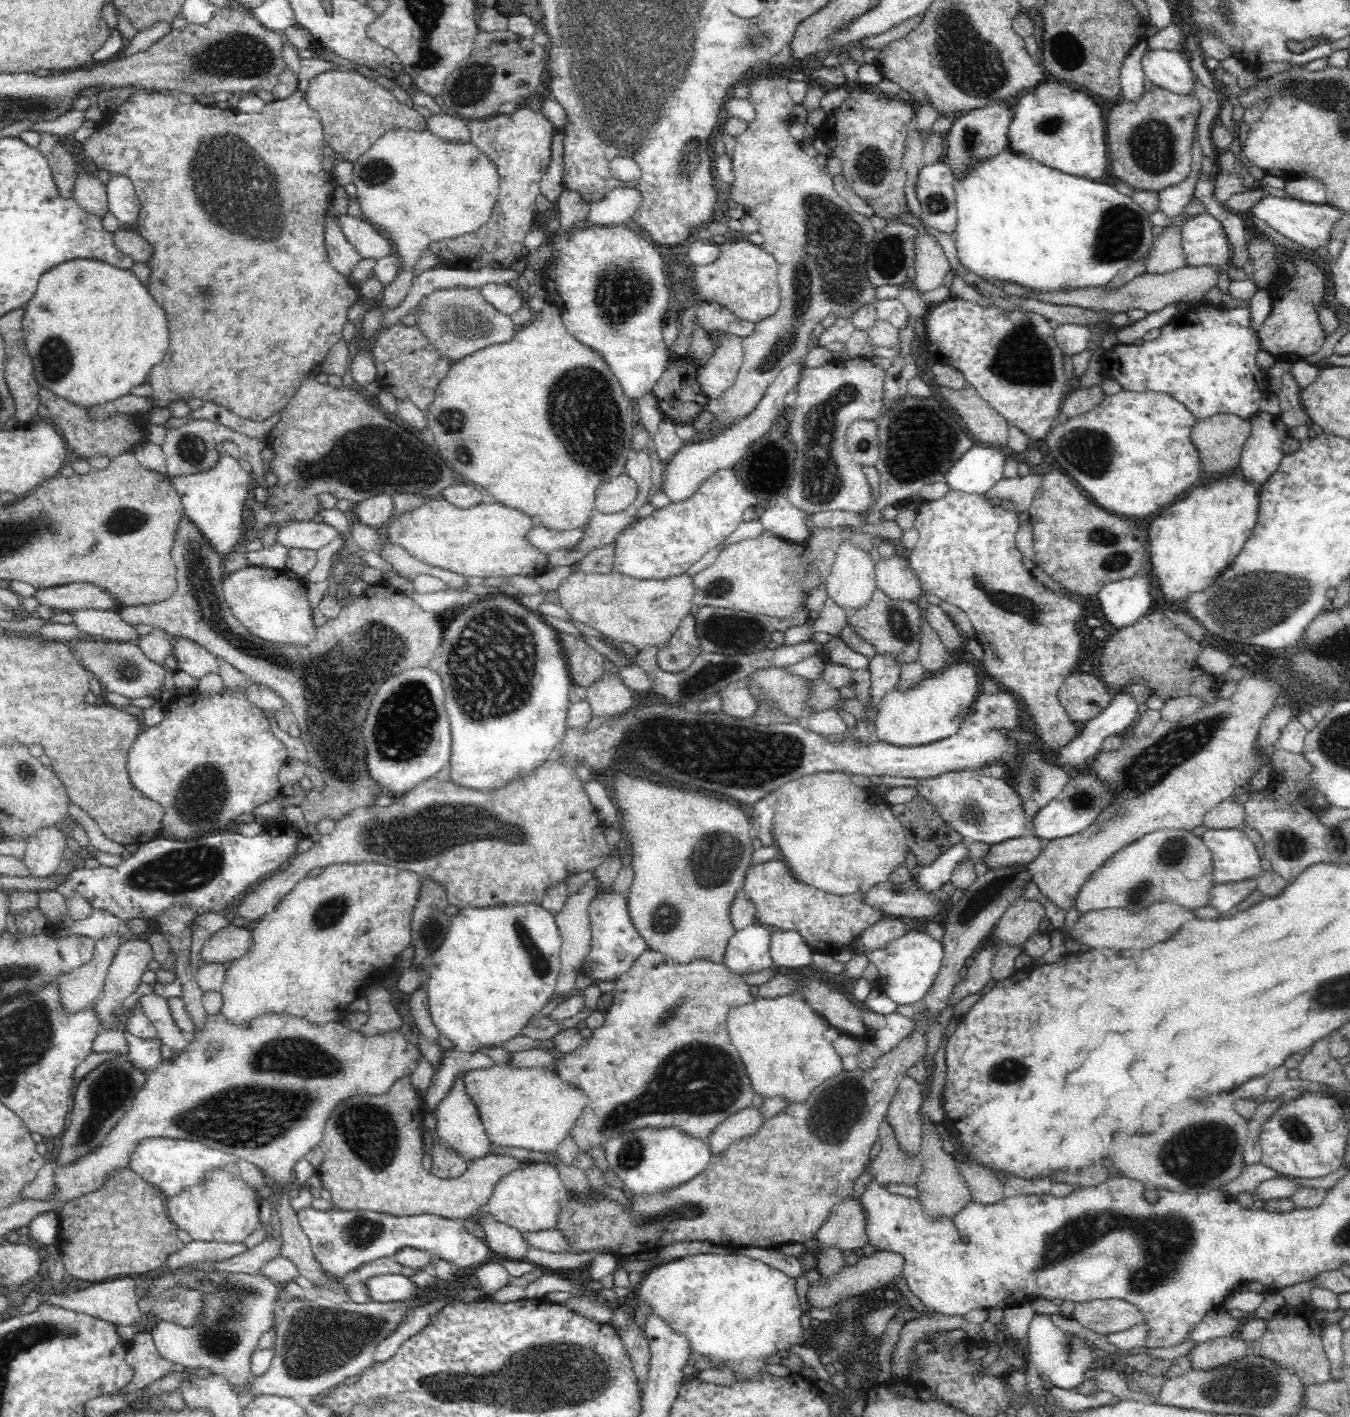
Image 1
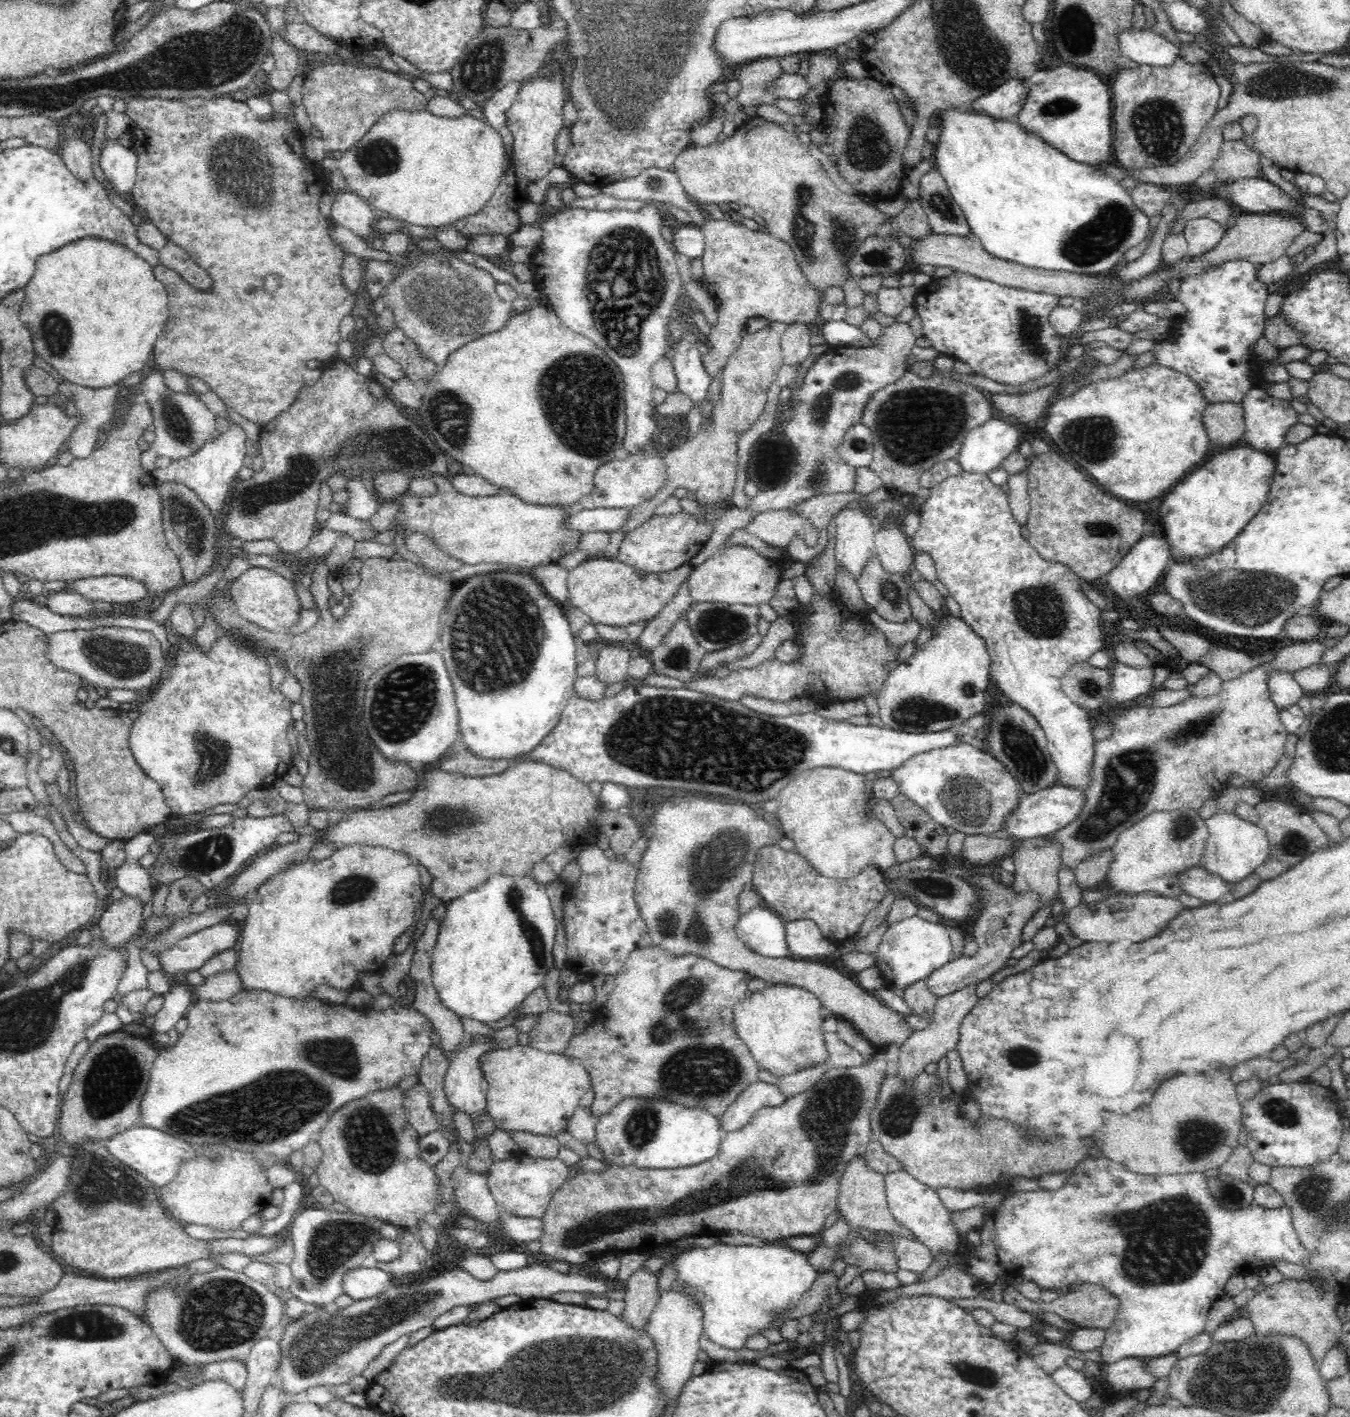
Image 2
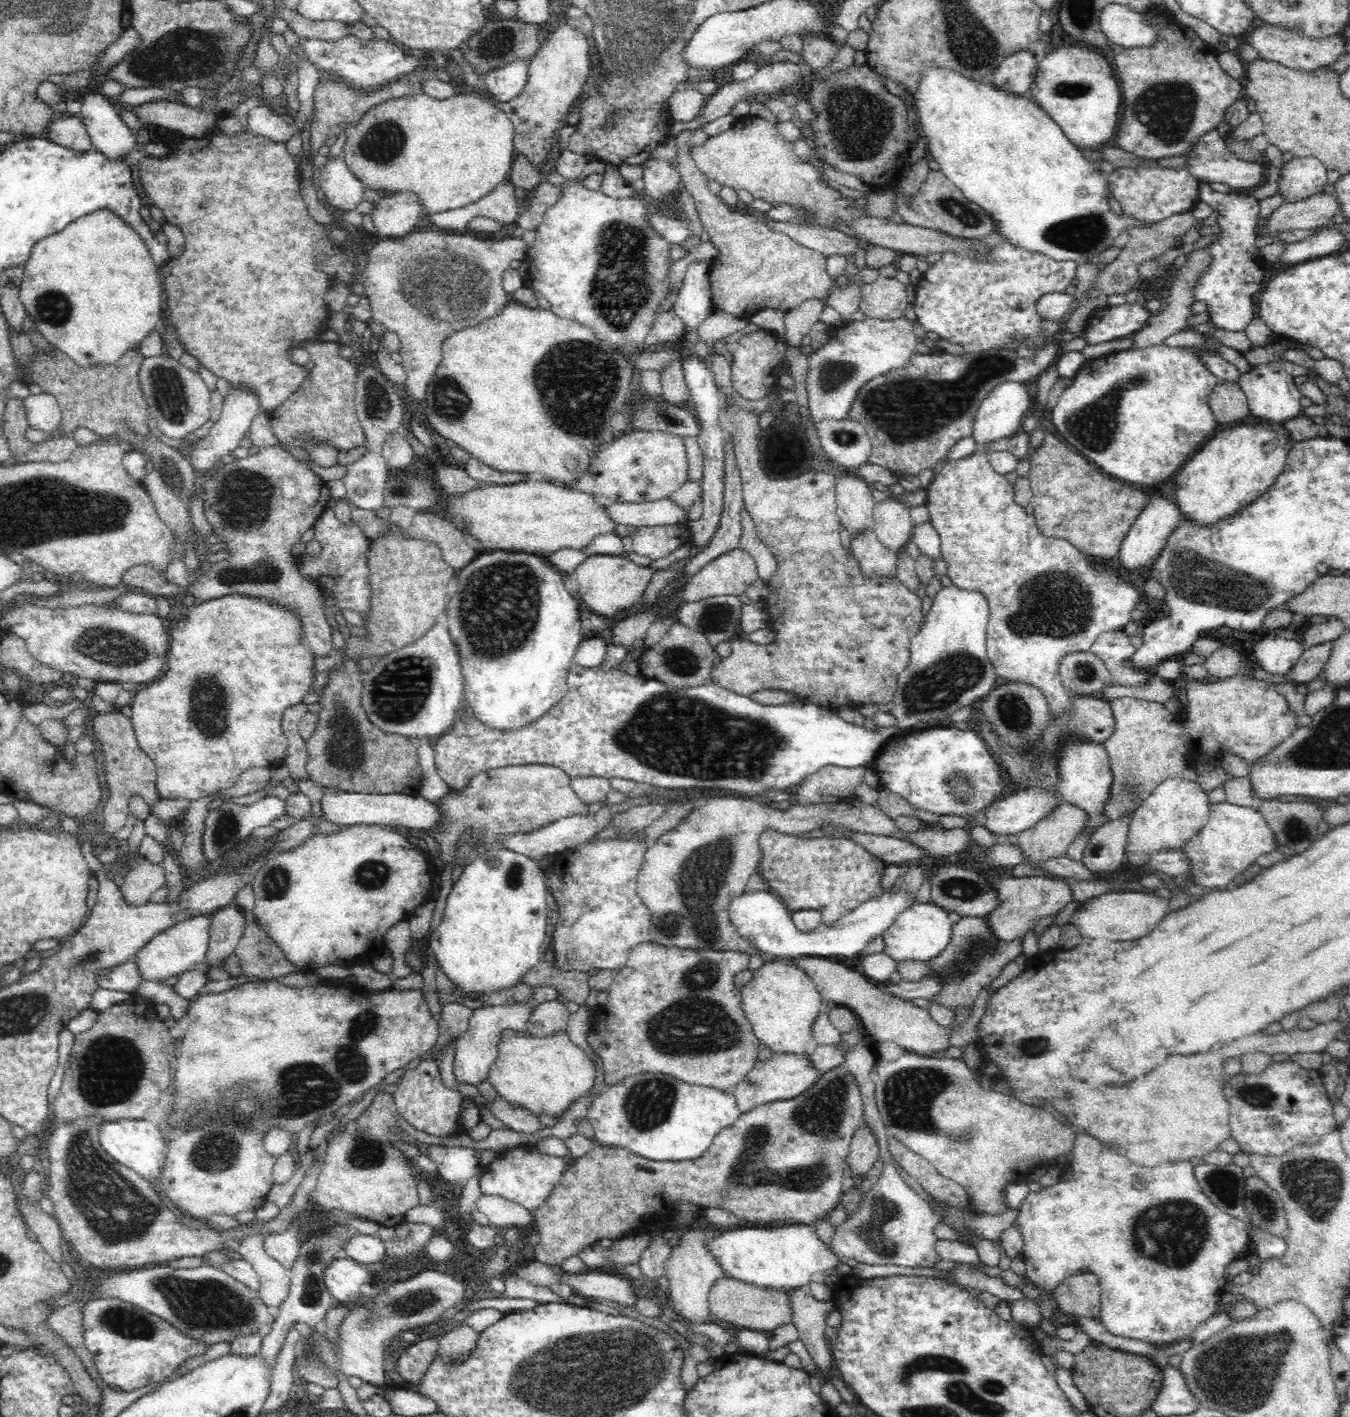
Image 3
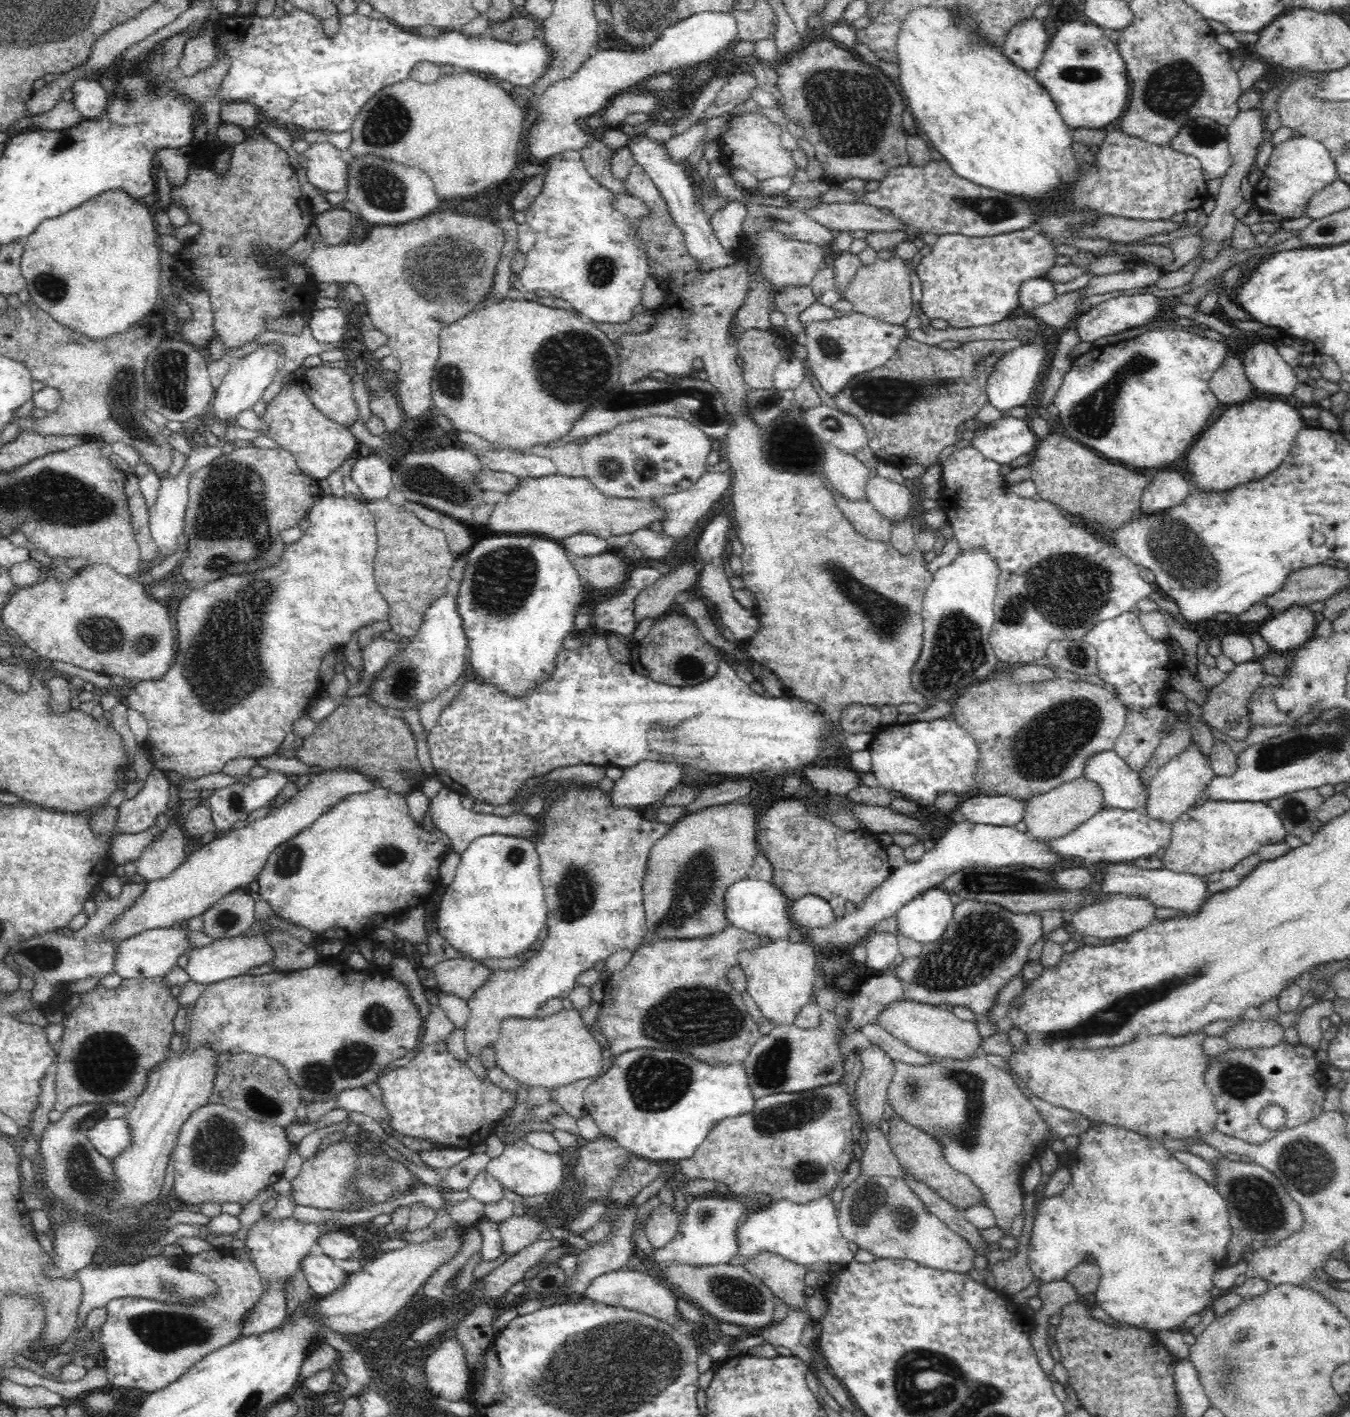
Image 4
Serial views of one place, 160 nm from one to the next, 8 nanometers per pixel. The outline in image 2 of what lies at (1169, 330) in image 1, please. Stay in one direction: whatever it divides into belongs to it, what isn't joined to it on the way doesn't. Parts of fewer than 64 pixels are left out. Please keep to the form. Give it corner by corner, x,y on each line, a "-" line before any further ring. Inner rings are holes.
1232,257
1204,267
1199,273
1186,273
1180,280
1176,298
1186,305
1187,314
1176,319
1176,332
1172,336
1151,349
1156,353
1154,360
1196,379
1208,403
1238,401
1241,404
1245,392
1261,380
1260,368
1249,347
1263,334
1268,288
1250,259
-
1242,278
1248,278
1246,286
1240,284
-
1252,376
1255,377
1253,383

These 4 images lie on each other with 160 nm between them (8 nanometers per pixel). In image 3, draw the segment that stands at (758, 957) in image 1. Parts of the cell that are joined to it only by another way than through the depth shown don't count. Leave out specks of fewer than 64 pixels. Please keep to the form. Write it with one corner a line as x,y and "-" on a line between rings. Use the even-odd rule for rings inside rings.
906,881
900,886
890,887
883,890
879,895
870,897
869,899
860,901
860,904
856,905
856,908
850,909
844,916
841,916
838,920
828,923
820,923
816,928
813,928
811,932
805,933
798,930
796,923
792,920
792,915
786,903
780,900
778,895
770,890
756,889
755,891
744,891
738,896
732,899
729,906
729,919
735,926
738,936
745,939
758,949
762,954
774,957
824,957
824,958
840,958
840,956
859,955
870,940
882,935
882,932
887,928
890,928
894,924
896,918
900,916
900,913
904,910
908,910
912,904
916,902
916,893
914,891
908,891
908,885

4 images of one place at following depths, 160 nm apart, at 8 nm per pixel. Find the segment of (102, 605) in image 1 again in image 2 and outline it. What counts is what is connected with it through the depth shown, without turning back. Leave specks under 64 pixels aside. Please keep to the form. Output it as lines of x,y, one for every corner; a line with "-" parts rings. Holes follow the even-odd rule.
110,575
68,582
66,589
78,592
87,600
100,600
114,605
135,602
149,596
149,590
140,580
126,576

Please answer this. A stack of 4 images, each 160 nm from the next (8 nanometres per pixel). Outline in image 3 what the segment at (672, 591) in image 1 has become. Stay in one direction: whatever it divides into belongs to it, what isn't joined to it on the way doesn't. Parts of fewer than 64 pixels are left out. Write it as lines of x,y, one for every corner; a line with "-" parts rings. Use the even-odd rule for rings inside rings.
594,555
586,558
582,564
574,569
576,580
579,583
578,597
592,611
604,617
616,616
622,610
631,611
637,607
637,604
644,598
644,592
652,579
654,569
650,566
638,565
628,560
625,556
602,556

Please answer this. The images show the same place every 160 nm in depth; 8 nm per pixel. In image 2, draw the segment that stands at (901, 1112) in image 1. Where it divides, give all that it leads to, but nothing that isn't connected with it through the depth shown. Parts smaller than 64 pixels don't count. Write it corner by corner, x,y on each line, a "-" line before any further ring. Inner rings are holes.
968,985
959,992
949,996
937,998
934,1002
934,1018
929,1026
922,1031
916,1032
906,1043
900,1047
898,1059
898,1074
902,1079
918,1076
929,1063
938,1063
947,1052
955,1051
960,1044
960,1028
966,1015
978,1004
976,985

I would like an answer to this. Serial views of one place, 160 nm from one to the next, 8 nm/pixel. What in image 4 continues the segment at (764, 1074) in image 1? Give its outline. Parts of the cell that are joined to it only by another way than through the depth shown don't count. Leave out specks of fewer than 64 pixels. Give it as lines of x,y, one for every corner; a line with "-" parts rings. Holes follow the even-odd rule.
776,937
768,944
740,949
739,965
746,975
746,992
754,998
763,1018
780,1024
794,1024
796,1012
810,1003
817,978
816,951
810,942
791,942
789,937

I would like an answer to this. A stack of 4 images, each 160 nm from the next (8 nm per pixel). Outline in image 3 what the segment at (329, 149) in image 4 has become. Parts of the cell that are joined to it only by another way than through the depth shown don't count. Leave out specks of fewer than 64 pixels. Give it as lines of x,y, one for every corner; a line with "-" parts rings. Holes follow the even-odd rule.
330,154
319,173
320,187
333,211
355,209
364,199
362,181
351,172
344,156

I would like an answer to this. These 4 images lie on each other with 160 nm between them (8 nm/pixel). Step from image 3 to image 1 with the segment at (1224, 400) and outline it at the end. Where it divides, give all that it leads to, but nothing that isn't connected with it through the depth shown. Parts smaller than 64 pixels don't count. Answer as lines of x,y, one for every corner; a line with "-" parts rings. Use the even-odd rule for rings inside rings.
1219,412
1212,416
1200,417
1191,432
1192,441
1200,451
1203,477
1217,477
1222,473
1234,471
1241,459
1241,450
1251,431
1251,424
1236,413

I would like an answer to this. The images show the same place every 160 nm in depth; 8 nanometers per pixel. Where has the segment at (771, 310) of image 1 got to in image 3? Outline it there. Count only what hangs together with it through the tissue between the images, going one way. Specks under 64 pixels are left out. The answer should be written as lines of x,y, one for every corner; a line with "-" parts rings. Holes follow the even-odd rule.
688,130
676,135
676,156
683,176
682,186
694,200
700,224
718,245
710,274
713,310
747,318
762,309
781,310
786,314
812,297
825,300
833,283
826,270
827,256
792,240
786,233
770,230
760,218
730,209
719,195
712,194
704,172
690,157
689,139

